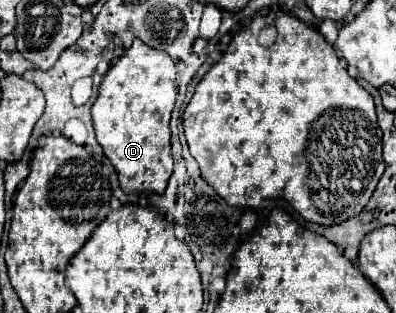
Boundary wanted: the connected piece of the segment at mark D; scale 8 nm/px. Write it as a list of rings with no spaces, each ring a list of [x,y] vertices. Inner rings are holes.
[[[135,43],[123,55],[119,61],[115,61],[109,69],[109,73],[103,77],[103,83],[99,87],[99,97],[93,103],[93,125],[97,133],[97,141],[103,147],[105,157],[111,161],[119,175],[121,189],[125,193],[163,193],[167,187],[167,181],[173,173],[173,157],[171,157],[171,131],[169,131],[169,119],[175,105],[177,89],[175,89],[175,61],[159,49],[151,49],[145,43]]]

